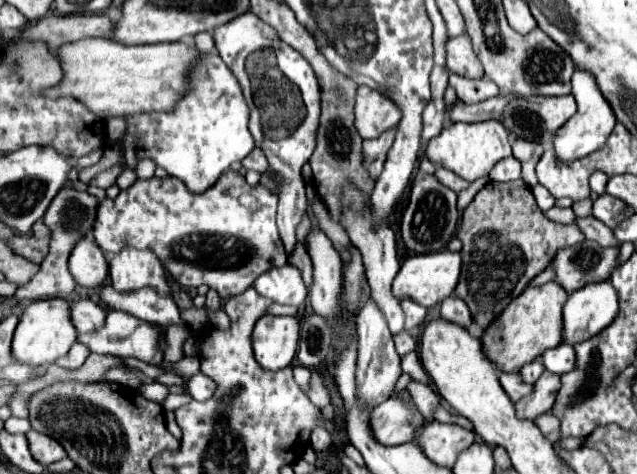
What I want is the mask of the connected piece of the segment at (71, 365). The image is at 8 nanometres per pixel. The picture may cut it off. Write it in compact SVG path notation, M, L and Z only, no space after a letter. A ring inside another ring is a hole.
M76 341L76 343L72 345L72 349L68 351L68 355L60 357L60 359L56 361L56 365L66 367L66 369L78 369L78 367L84 365L84 361L86 361L88 355L90 355L90 349L88 349L86 345L82 345L82 343Z

